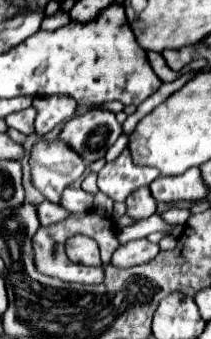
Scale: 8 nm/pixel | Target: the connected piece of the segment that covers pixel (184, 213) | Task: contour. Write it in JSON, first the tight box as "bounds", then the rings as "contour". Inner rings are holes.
{"bounds":[161,209,189,225],"contour":[[[169,209],[165,211],[161,217],[167,221],[167,223],[173,223],[173,225],[183,225],[187,219],[189,219],[189,209]]]}

